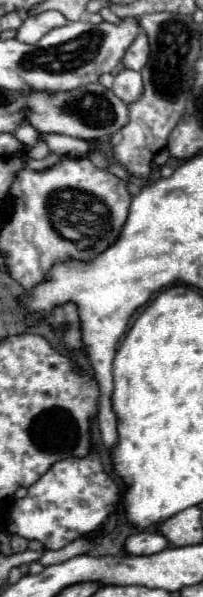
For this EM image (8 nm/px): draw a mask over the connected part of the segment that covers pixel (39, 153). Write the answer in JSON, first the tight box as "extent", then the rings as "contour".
{"extent":[25,140,49,160],"contour":[[[39,140],[38,143],[30,148],[26,148],[25,153],[29,158],[40,160],[45,158],[49,152],[49,148],[44,140]]]}

